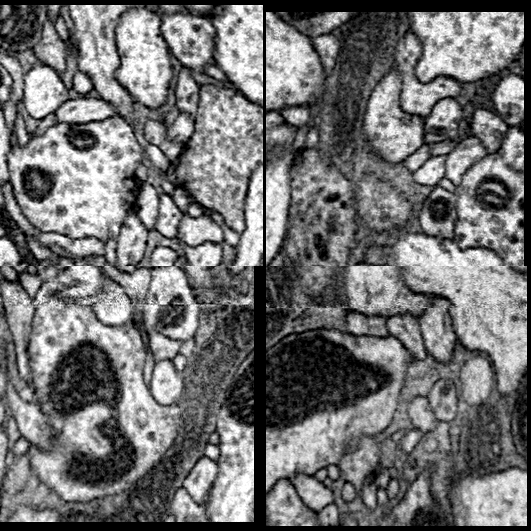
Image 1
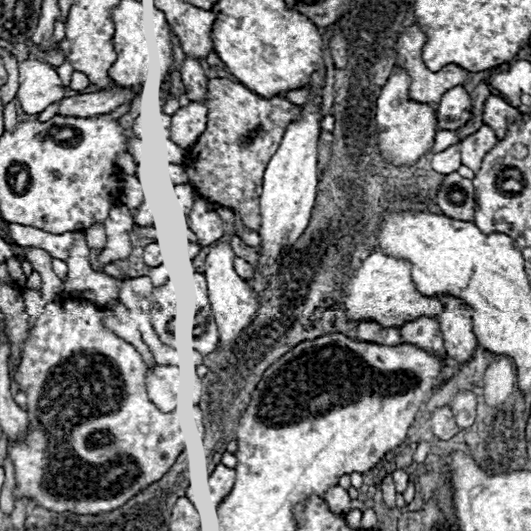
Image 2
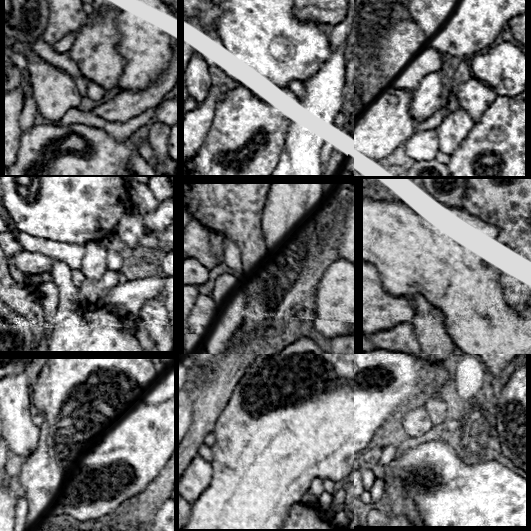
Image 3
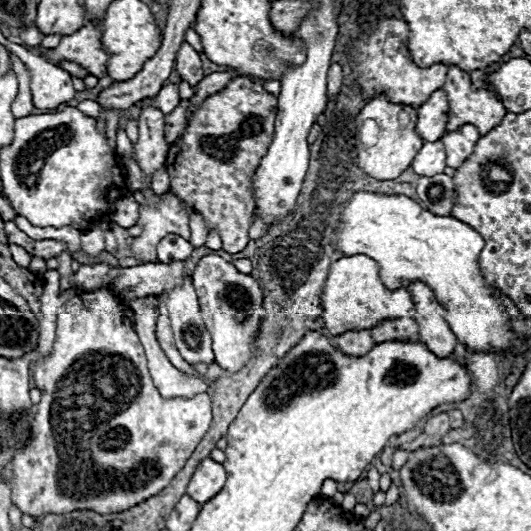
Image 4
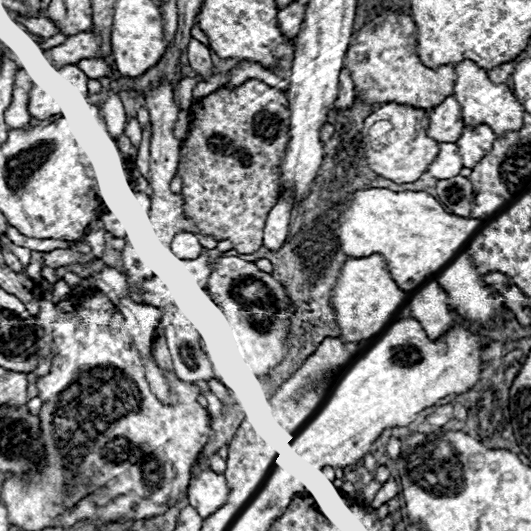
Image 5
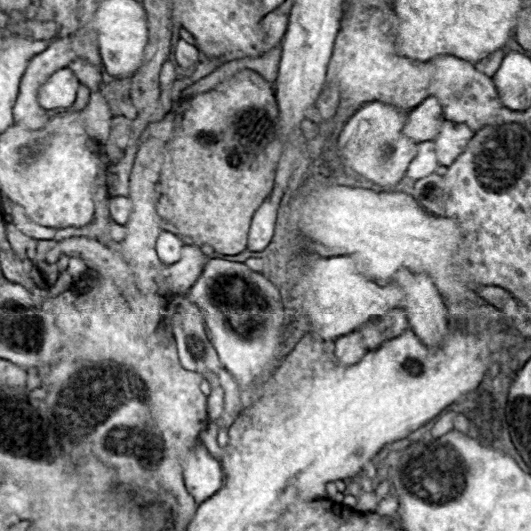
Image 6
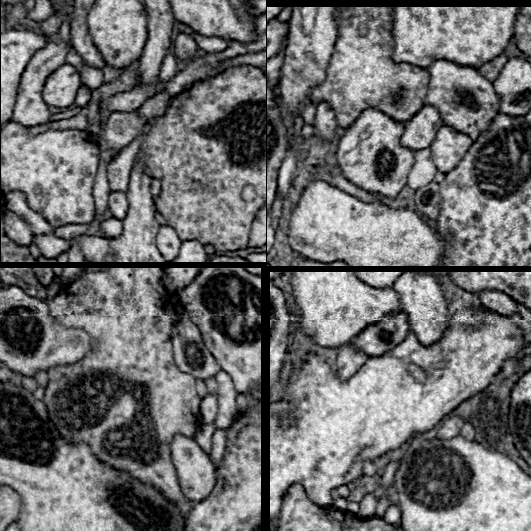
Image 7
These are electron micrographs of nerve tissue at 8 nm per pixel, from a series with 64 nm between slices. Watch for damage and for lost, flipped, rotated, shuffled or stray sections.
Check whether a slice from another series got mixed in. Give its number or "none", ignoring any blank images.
none

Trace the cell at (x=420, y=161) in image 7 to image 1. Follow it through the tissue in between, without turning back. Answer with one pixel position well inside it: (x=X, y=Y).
(x=433, y=171)

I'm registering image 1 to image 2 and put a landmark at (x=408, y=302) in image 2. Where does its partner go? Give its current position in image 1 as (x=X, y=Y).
(x=388, y=297)

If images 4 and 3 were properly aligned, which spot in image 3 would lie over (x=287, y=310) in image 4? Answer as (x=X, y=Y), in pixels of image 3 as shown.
(x=275, y=312)

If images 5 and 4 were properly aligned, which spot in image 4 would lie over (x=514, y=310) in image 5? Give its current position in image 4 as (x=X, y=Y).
(x=510, y=323)

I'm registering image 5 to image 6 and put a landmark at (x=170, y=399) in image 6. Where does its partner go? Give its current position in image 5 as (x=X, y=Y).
(x=168, y=410)

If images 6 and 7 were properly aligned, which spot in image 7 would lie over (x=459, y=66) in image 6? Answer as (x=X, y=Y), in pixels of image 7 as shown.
(x=460, y=73)

